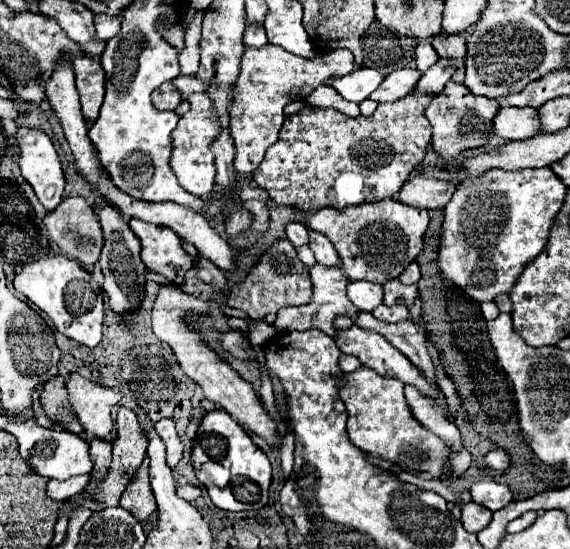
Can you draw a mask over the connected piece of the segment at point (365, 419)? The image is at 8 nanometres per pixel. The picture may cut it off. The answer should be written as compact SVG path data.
M365 366L357 368L355 372L347 374L347 386L341 388L341 400L347 406L347 434L351 442L383 460L389 460L405 470L419 470L419 472L429 472L433 478L439 478L443 472L443 462L449 456L449 450L445 450L445 444L431 432L423 430L423 426L411 416L411 410L405 402L403 396L403 382L397 382L395 378L383 378L375 370L367 370Z

